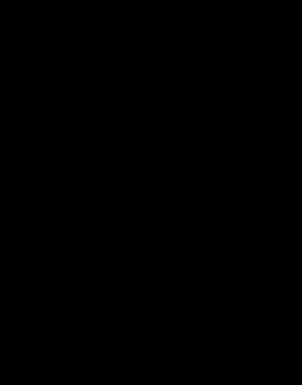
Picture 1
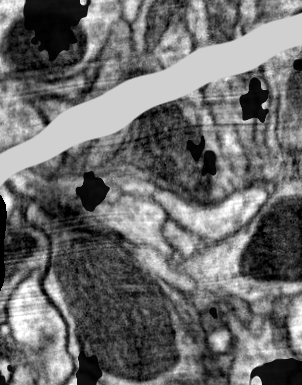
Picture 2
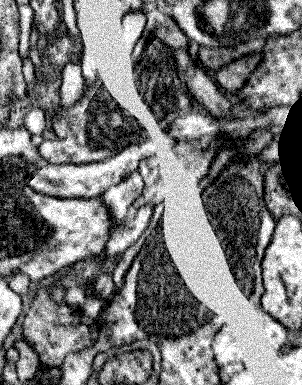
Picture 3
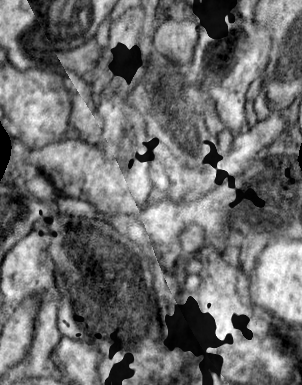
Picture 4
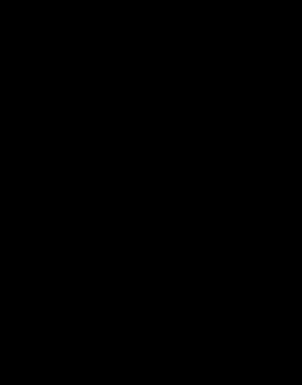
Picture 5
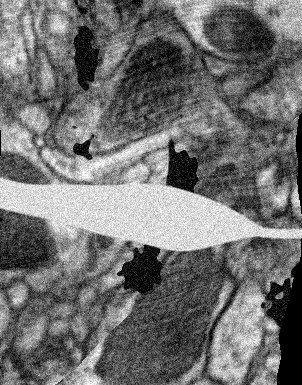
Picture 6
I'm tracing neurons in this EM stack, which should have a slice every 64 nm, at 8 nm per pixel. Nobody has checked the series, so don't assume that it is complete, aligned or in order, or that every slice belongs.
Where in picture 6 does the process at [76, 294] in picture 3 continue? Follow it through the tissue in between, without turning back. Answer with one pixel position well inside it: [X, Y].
[60, 328]

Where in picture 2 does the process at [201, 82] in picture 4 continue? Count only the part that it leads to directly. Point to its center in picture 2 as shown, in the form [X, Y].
[229, 96]

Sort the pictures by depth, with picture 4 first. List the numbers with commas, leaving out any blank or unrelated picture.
4, 2, 3, 6

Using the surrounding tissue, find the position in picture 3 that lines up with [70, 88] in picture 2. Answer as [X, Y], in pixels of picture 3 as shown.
[215, 58]

